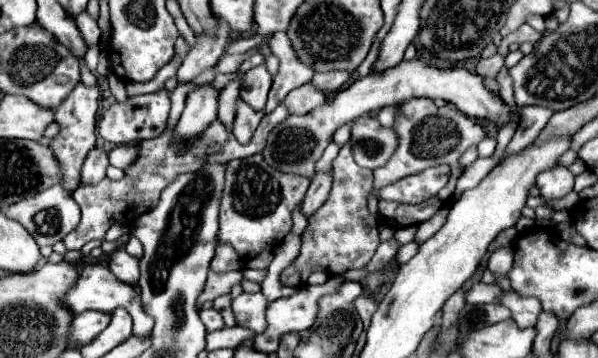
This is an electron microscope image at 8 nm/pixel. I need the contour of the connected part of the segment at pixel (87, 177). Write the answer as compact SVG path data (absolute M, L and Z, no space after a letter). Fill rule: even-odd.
M94 148L84 166L82 166L82 172L80 172L80 182L82 184L96 184L100 182L100 178L106 176L106 166L108 166L108 154L104 150L98 150Z

